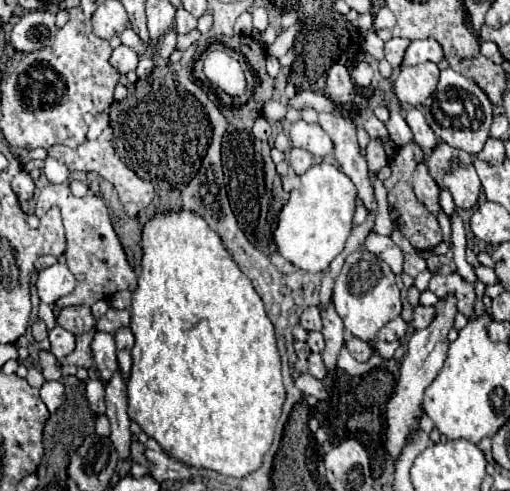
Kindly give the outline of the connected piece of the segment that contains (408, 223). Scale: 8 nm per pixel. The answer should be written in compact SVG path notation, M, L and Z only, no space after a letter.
M415 142L397 146L393 158L389 158L391 176L383 184L385 184L387 194L389 194L389 206L393 210L397 210L397 218L395 218L397 230L411 242L413 248L433 250L437 244L441 244L441 228L437 224L437 218L431 212L427 212L427 208L413 194L413 172L421 160L423 160L423 152Z

